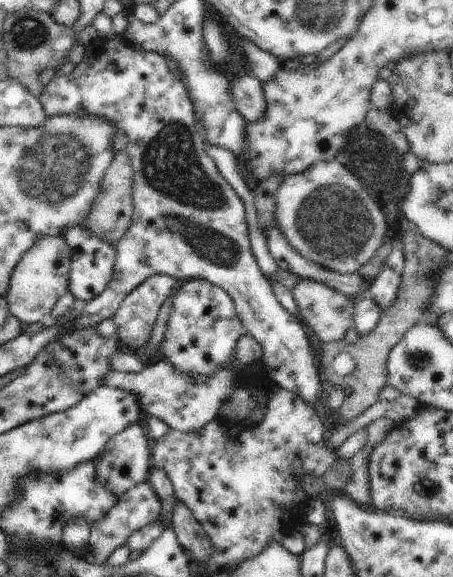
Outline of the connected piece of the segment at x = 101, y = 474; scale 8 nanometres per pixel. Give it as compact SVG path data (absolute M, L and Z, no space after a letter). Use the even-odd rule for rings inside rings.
M139 421L125 427L120 433L111 437L102 451L95 457L97 460L95 463L97 483L115 496L121 496L135 485L148 481L149 473L152 470L150 447L151 438L146 437Z

